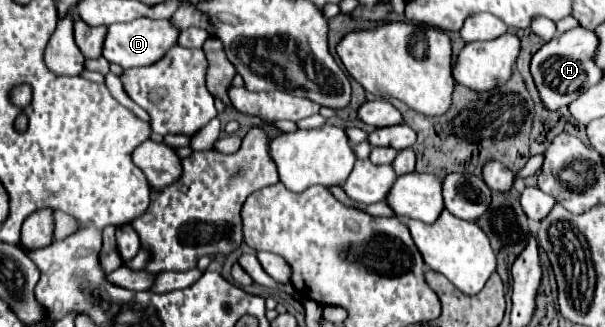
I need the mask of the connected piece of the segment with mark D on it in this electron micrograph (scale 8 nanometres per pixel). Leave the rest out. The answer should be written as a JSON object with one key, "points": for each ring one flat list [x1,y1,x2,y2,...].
{"points":[[142,17,142,19,136,19,132,23,116,23,116,25,108,27,102,57,106,57,110,63,116,63,124,69,152,65,158,59,162,59,172,45,176,45,176,37,178,37,176,25,172,21,166,21,166,19]]}

